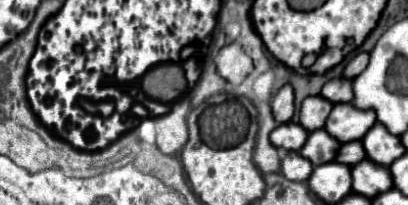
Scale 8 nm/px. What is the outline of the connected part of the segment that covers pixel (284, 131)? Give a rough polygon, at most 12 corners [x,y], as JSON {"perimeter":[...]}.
{"perimeter":[[294,122],[276,126],[270,142],[298,152],[308,132]]}

